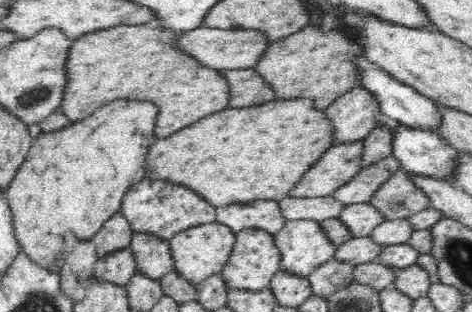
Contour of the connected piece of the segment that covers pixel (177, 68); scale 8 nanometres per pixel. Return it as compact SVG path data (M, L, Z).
M153 24L119 25L73 40L67 57L67 85L58 111L76 122L115 99L135 97L159 105L157 137L169 137L199 119L227 108L229 84L219 70L207 68L173 46L179 32Z

